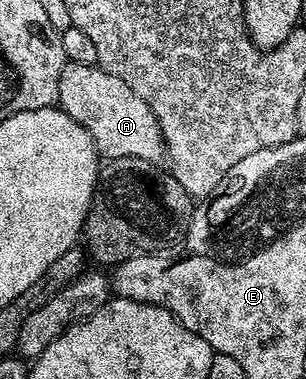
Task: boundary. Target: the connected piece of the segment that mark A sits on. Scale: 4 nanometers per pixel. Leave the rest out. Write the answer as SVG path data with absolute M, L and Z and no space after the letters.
M66 62L59 77L59 106L87 129L93 144L106 160L139 157L148 163L160 164L166 158L165 142L147 101L143 101L131 85L119 81L119 77L107 73L99 65Z

